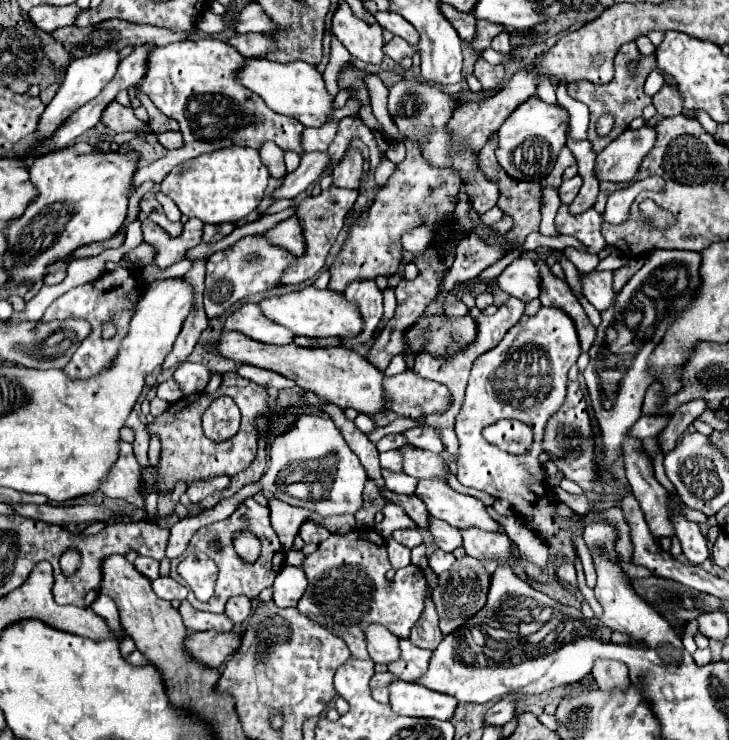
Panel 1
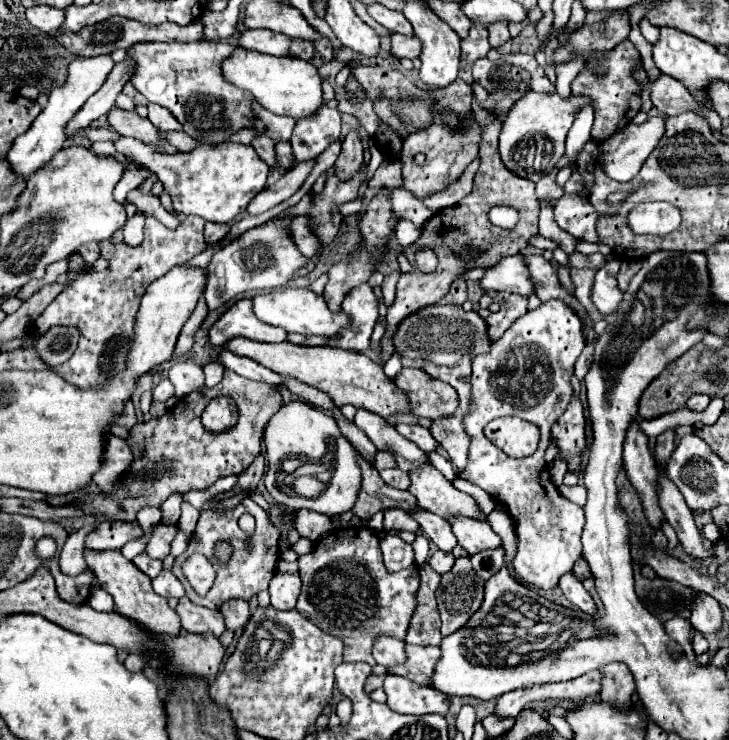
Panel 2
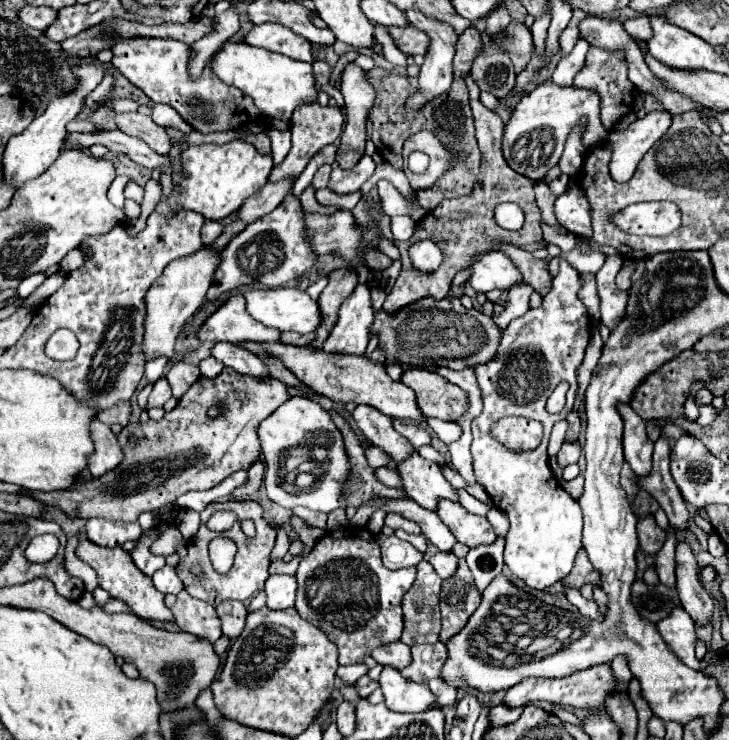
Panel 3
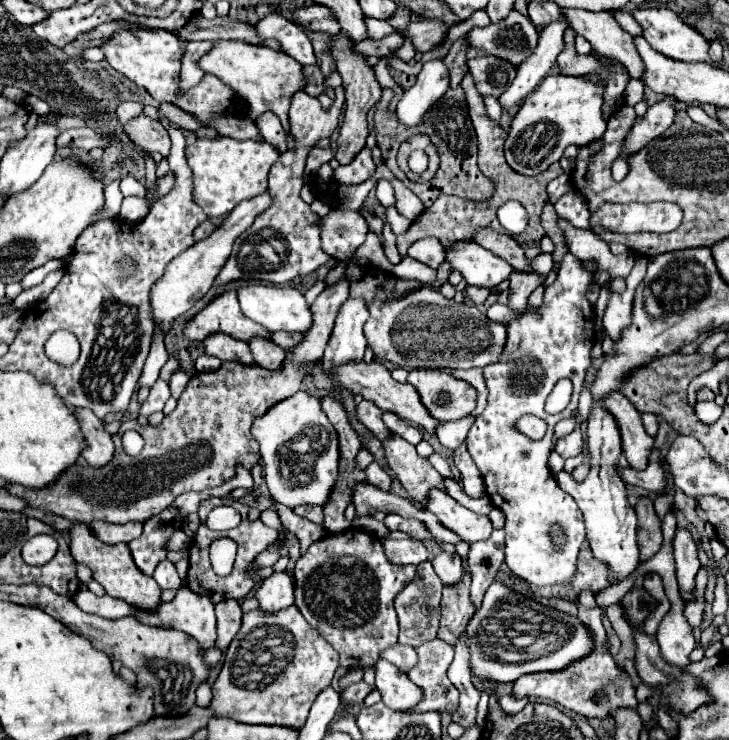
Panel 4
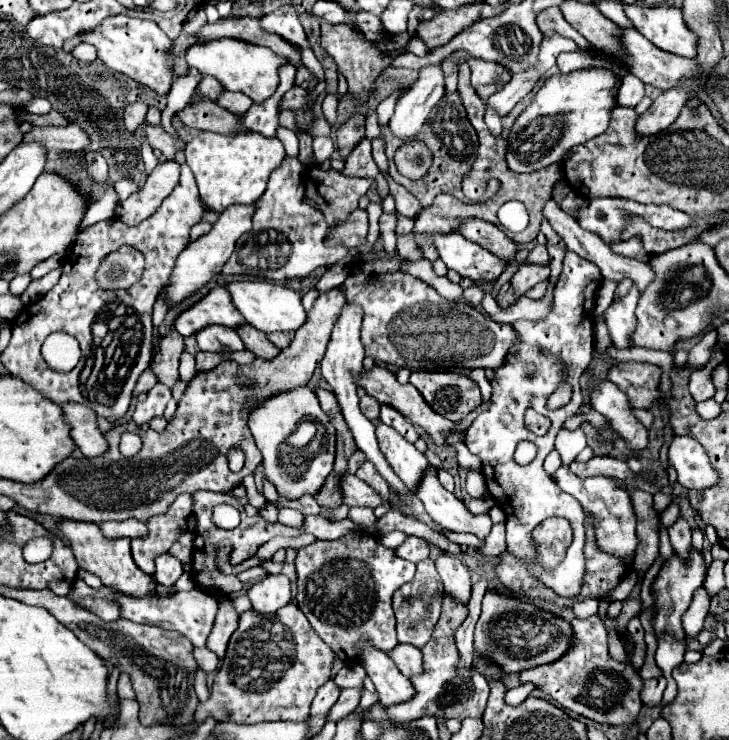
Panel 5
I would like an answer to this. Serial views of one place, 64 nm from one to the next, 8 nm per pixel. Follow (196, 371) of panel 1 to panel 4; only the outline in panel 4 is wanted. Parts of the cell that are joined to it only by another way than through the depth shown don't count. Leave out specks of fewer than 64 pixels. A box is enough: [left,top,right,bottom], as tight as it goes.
[168,366,192,398]

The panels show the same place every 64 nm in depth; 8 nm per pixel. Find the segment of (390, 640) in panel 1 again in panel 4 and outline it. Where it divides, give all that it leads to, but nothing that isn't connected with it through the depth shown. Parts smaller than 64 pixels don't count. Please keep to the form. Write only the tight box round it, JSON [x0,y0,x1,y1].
[380,644,418,672]

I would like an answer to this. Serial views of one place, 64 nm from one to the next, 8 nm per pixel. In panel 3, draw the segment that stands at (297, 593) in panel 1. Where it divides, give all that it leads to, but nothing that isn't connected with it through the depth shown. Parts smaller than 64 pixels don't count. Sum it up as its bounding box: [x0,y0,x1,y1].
[266,576,296,610]

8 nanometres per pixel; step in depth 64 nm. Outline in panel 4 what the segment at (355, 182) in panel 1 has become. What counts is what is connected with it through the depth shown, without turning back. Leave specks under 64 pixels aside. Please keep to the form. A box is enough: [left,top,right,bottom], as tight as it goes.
[332,34,382,164]

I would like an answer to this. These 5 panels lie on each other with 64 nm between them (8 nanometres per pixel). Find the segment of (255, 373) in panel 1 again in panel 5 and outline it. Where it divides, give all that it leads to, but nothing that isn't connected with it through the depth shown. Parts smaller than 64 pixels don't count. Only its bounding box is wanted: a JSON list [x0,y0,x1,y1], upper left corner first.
[196,326,246,352]

